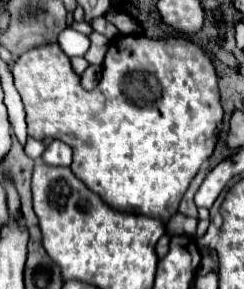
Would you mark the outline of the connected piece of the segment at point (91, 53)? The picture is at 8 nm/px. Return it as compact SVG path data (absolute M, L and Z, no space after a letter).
M92 31L89 39L91 44L84 57L91 65L101 65L109 48L110 41L96 31Z

